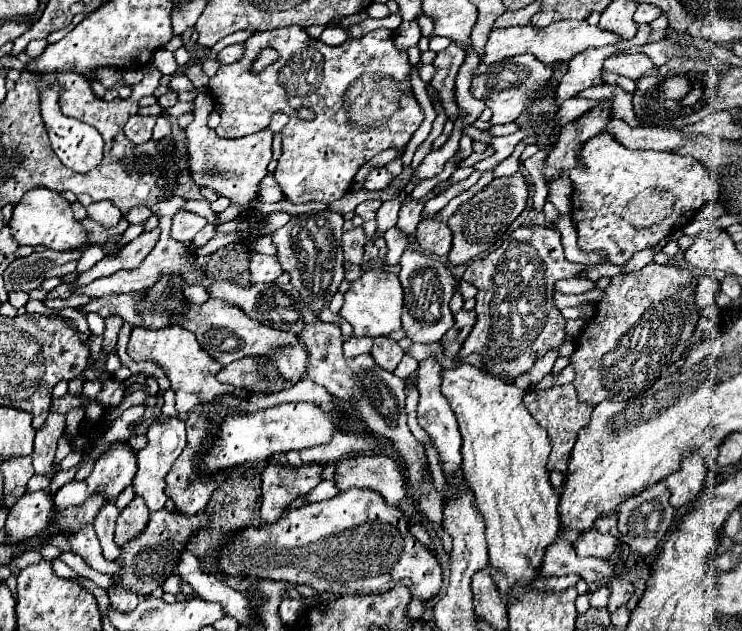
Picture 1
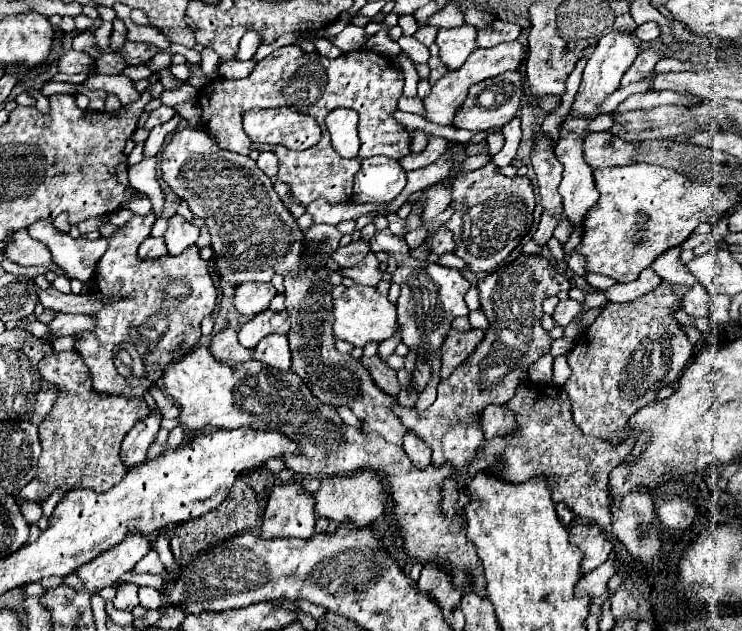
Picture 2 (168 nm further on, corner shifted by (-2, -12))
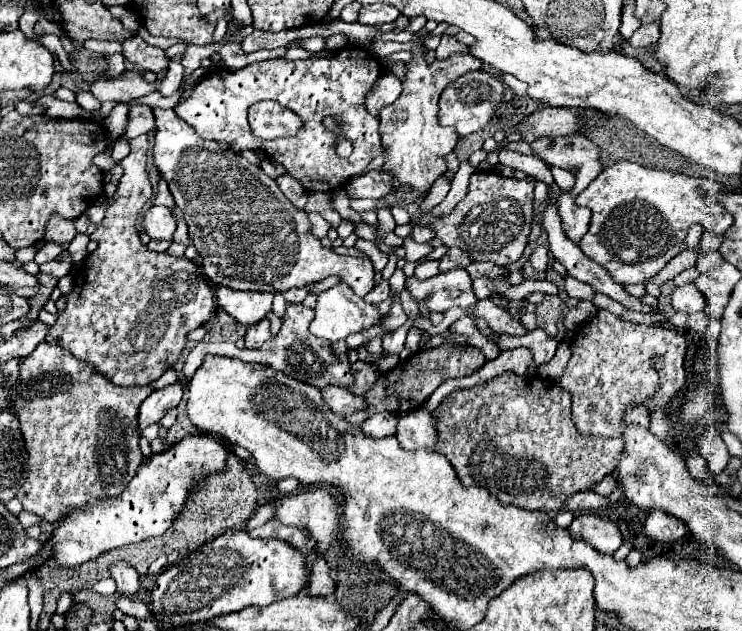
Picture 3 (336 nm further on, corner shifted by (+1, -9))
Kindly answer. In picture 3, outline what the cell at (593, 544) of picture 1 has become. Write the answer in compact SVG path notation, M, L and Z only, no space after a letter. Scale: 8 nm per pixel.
M592 513L578 515L570 525L570 535L580 541L588 541L604 555L612 555L622 545L622 535L610 519L602 519Z

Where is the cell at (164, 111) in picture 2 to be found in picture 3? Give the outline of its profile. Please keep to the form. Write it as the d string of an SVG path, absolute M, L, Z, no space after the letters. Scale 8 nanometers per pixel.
M138 105L138 107L130 107L130 123L124 131L126 139L134 139L138 135L150 133L154 131L156 119L154 119L154 111L146 105Z

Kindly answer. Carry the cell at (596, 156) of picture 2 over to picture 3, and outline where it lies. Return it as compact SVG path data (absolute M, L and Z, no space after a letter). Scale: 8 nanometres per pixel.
M584 135L542 137L532 143L532 149L544 163L568 169L576 177L574 193L586 189L586 185L602 171L600 147Z

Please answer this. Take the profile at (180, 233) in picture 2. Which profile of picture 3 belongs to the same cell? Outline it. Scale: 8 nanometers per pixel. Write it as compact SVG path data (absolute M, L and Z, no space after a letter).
M150 207L144 213L142 227L152 239L172 241L174 239L174 231L176 231L176 221L174 221L172 211L168 207Z

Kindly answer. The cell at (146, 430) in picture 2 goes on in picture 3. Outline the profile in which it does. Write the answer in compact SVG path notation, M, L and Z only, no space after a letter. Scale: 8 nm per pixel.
M180 383L152 391L140 405L138 431L146 429L152 423L158 423L166 415L166 411L174 409L180 403L180 399L182 399L182 385Z

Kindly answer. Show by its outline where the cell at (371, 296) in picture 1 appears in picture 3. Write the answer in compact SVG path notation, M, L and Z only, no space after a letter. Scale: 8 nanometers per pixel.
M338 283L338 285L330 287L328 291L320 293L318 303L316 303L316 317L310 325L310 331L316 337L322 337L322 339L332 343L332 341L338 341L338 339L346 339L350 333L366 331L372 325L376 325L378 321L380 321L380 311L378 311L376 305L366 303L346 283Z

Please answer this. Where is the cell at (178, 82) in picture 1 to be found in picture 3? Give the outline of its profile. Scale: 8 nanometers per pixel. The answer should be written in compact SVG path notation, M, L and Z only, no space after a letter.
M140 35L122 41L122 55L130 63L138 65L142 71L154 71L154 73L168 71L168 63L170 63L168 55L162 49L148 45Z

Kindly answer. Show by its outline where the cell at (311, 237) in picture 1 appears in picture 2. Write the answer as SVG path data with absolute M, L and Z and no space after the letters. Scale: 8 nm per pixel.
M315 224L309 230L305 230L305 262L309 264L305 274L299 274L299 278L285 278L285 306L289 312L291 328L287 332L289 348L291 348L291 370L301 376L301 380L309 386L313 396L317 396L325 404L337 406L349 406L351 412L363 420L363 432L377 432L387 442L401 446L403 434L407 432L405 426L399 422L399 418L393 414L395 398L381 392L369 372L363 368L359 360L353 356L341 354L335 350L335 338L333 338L333 296L329 284L329 270L321 266L323 262L331 260L331 252L339 246L341 232L335 226L329 224Z

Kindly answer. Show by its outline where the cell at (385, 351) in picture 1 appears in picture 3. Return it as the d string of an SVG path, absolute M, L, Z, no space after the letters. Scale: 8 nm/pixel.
M364 361L352 363L352 369L354 369L354 377L356 377L354 389L352 389L354 395L368 393L374 387L374 381L378 381L378 377L380 377L380 373L374 369L374 365L364 363Z

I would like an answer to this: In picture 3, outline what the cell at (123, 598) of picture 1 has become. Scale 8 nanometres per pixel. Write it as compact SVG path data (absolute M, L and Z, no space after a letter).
M118 561L110 567L110 575L118 585L118 593L122 597L134 597L138 591L138 583L140 583L140 575L136 569L132 569L126 561Z

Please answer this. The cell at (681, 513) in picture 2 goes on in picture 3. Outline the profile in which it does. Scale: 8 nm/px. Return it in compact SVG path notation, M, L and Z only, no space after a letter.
M654 509L648 515L644 529L646 529L646 535L656 541L676 541L676 539L682 539L686 533L686 525L680 519L660 509Z

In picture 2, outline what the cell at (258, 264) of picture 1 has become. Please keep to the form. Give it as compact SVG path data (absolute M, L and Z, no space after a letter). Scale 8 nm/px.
M249 282L243 284L235 290L235 298L233 298L233 306L241 316L253 318L257 314L261 314L263 310L269 308L271 300L275 298L275 288L273 284L263 284L263 282Z

